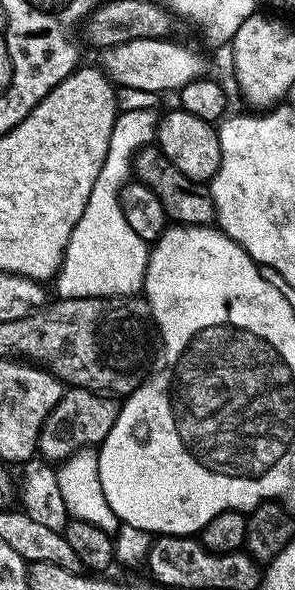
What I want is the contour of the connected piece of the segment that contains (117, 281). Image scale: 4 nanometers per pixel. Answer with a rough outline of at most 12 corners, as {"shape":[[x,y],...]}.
{"shape":[[123,111],[66,246],[77,298],[134,297],[148,245],[122,191],[159,116]]}

